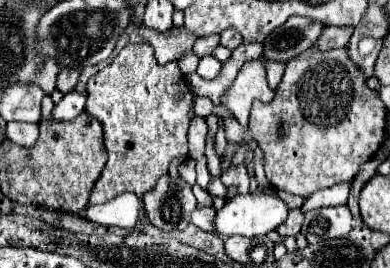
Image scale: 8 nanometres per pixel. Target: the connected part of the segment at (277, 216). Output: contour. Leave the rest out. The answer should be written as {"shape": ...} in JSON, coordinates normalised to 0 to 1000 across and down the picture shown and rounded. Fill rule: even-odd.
{"shape":[[[654,716],[628,731],[603,731],[556,784],[546,821],[551,873],[572,896],[587,881],[654,888],[705,858],[736,813],[736,769],[721,739]]]}

